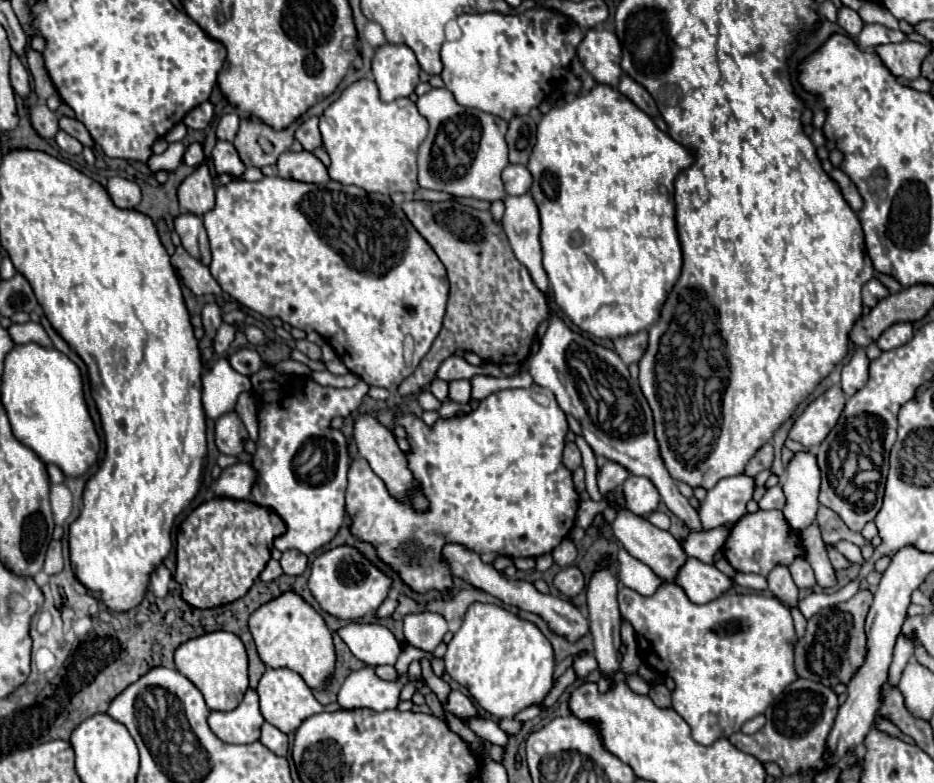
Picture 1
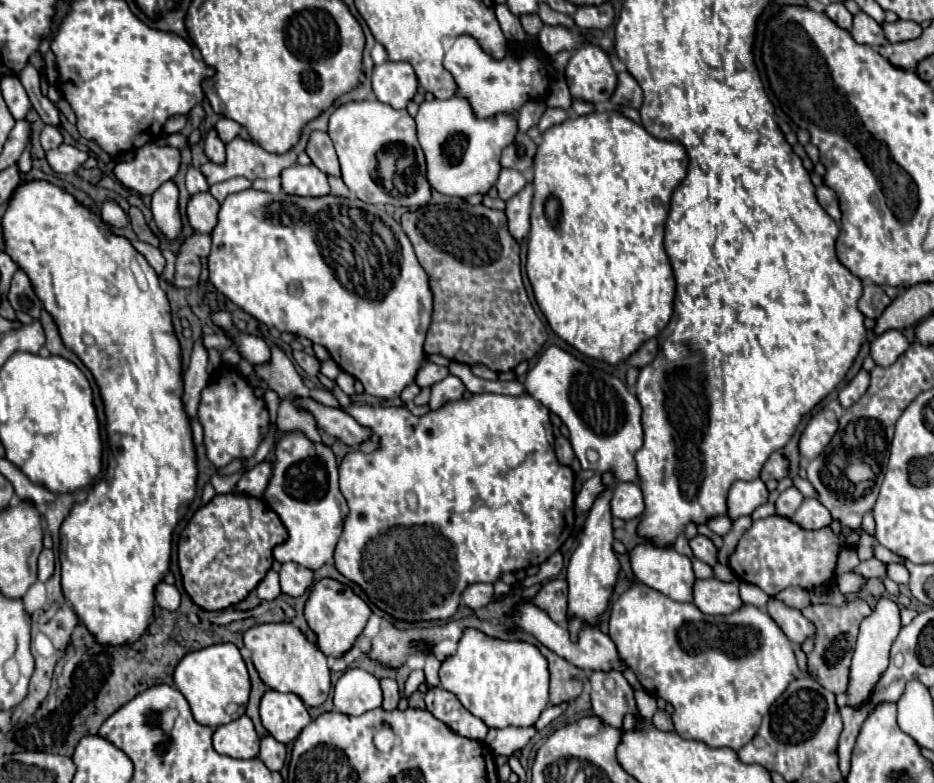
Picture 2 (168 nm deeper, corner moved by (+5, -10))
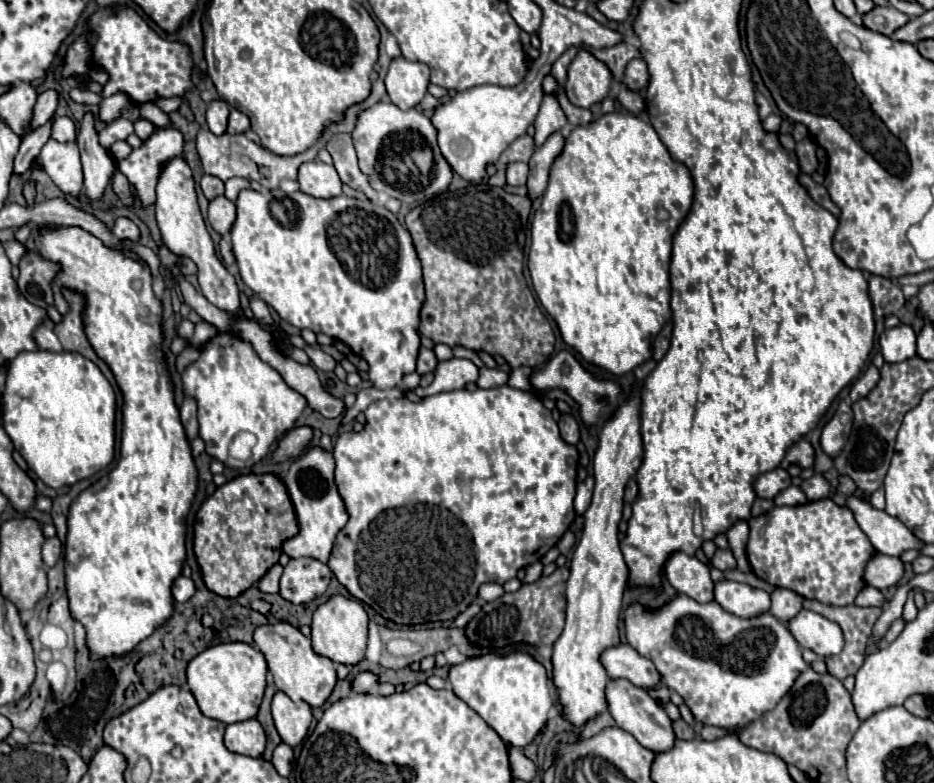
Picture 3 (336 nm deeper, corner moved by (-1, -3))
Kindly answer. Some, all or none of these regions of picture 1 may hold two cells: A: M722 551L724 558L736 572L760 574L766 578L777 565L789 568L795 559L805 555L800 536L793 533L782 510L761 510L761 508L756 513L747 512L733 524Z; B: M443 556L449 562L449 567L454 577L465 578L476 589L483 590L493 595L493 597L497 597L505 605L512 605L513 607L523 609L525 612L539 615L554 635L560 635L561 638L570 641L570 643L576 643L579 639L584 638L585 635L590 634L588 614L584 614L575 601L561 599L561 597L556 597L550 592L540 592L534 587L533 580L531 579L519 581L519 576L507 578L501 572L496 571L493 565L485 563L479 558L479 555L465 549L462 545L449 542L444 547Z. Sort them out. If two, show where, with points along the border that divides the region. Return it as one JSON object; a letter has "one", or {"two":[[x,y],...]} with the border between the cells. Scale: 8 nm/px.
{"A":"one","B":"one"}

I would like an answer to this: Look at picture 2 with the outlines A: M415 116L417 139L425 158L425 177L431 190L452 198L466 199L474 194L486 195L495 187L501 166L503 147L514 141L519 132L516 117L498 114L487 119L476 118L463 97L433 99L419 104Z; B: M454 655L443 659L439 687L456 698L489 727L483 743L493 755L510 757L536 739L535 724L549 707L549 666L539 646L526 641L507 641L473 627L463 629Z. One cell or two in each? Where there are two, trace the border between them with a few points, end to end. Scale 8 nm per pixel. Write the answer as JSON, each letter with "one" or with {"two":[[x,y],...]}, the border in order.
{"A":"one","B":{"two":[[534,725],[508,725],[502,728],[489,728]]}}

